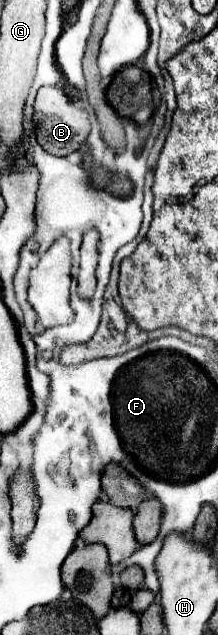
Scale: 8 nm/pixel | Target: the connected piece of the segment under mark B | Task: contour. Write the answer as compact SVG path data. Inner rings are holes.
M40 87L34 101L34 125L36 139L44 151L52 155L70 155L80 149L90 133L88 113L82 107L76 107L62 89L58 87Z

